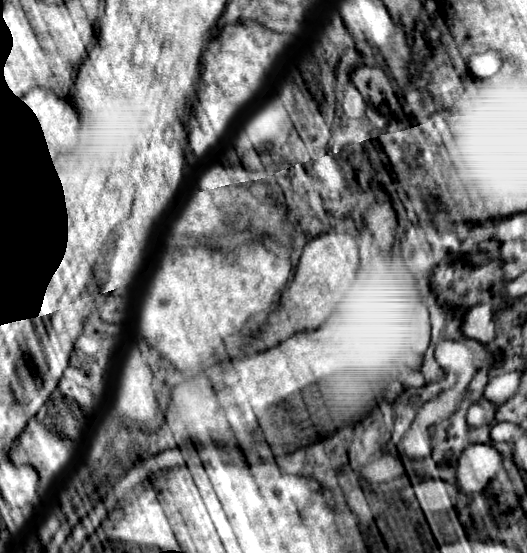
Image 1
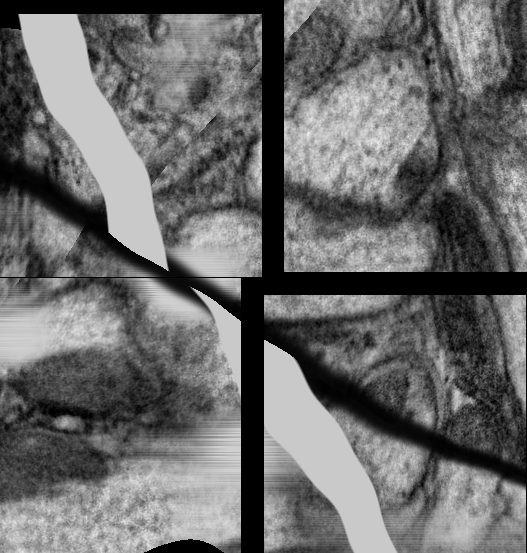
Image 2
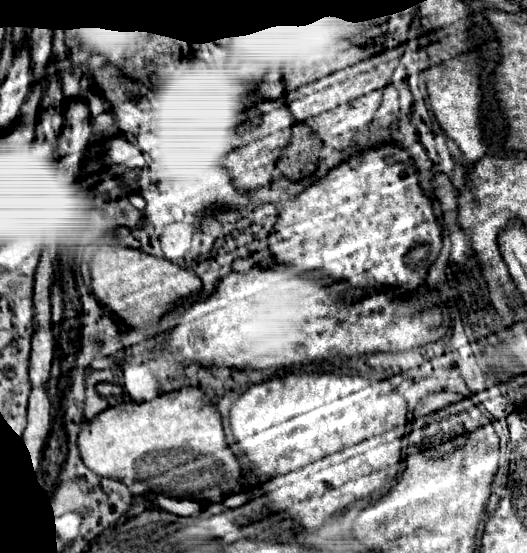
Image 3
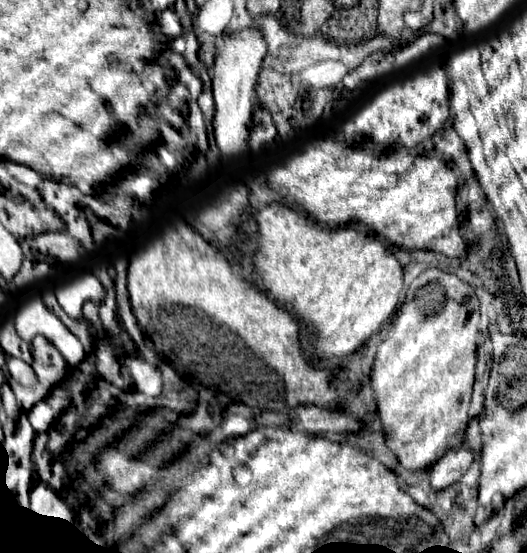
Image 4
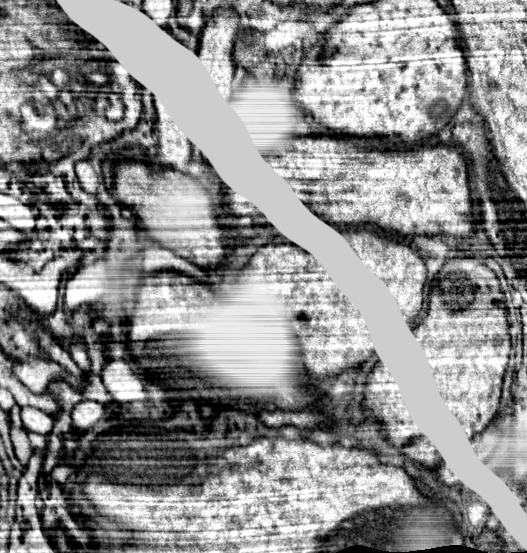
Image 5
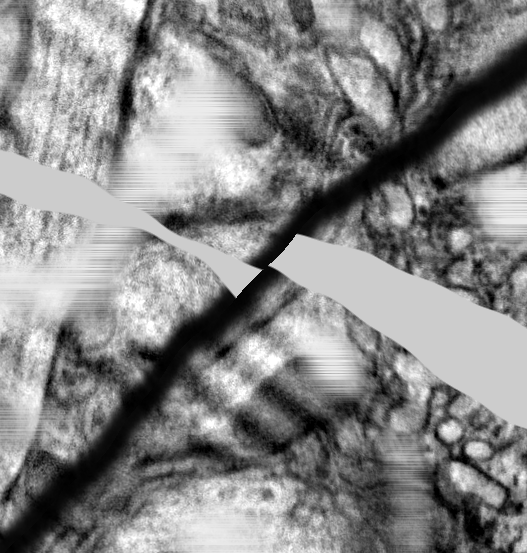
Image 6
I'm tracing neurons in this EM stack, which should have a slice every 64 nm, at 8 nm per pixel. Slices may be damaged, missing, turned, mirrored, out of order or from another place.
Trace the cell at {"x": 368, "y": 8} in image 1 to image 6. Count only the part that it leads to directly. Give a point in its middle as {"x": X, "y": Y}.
{"x": 365, "y": 89}

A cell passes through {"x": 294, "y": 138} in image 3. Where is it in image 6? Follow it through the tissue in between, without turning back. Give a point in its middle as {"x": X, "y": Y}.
{"x": 241, "y": 13}

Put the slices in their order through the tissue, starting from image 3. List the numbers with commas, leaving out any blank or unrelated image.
3, 2, 5, 4, 6, 1

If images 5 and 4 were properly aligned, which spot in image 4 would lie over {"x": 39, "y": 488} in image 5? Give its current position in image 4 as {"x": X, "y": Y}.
{"x": 24, "y": 456}

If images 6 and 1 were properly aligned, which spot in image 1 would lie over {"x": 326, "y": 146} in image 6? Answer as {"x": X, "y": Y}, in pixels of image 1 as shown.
{"x": 337, "y": 102}

